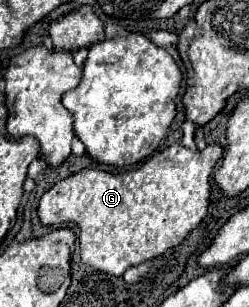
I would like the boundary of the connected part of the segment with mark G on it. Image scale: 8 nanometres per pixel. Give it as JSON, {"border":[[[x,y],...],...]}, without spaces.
{"border":[[[175,143],[121,175],[83,169],[59,181],[41,197],[39,221],[43,225],[75,223],[81,231],[81,261],[97,271],[121,277],[125,269],[177,247],[201,223],[209,207],[211,173],[221,153],[219,145],[191,151]]]}

